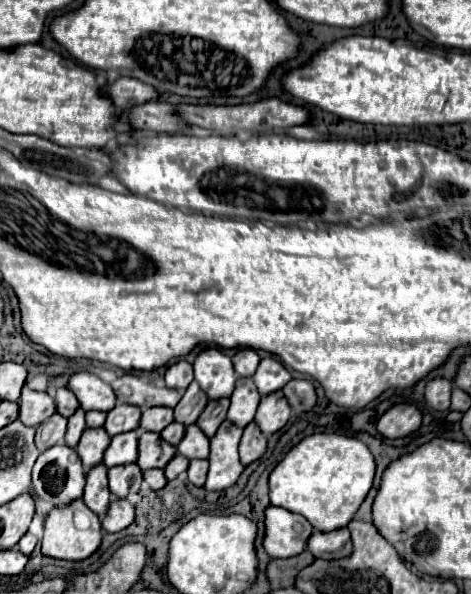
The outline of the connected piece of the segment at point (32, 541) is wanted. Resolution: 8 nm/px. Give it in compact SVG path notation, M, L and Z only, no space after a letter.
M25 533L25 535L21 537L21 541L17 543L19 551L21 551L23 555L27 555L27 557L33 553L35 545L37 545L37 537L35 537L35 535L31 535L31 533Z

